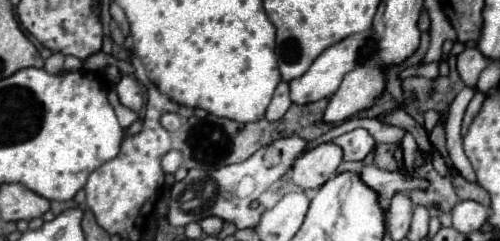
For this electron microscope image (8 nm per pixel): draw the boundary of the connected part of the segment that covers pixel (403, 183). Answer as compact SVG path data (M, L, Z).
M364 165L360 171L360 179L378 193L378 201L380 207L386 211L390 205L390 199L394 197L394 193L398 191L412 191L418 187L428 187L426 179L414 179L414 177L406 177L400 173L390 173L390 171L382 171L374 165Z

